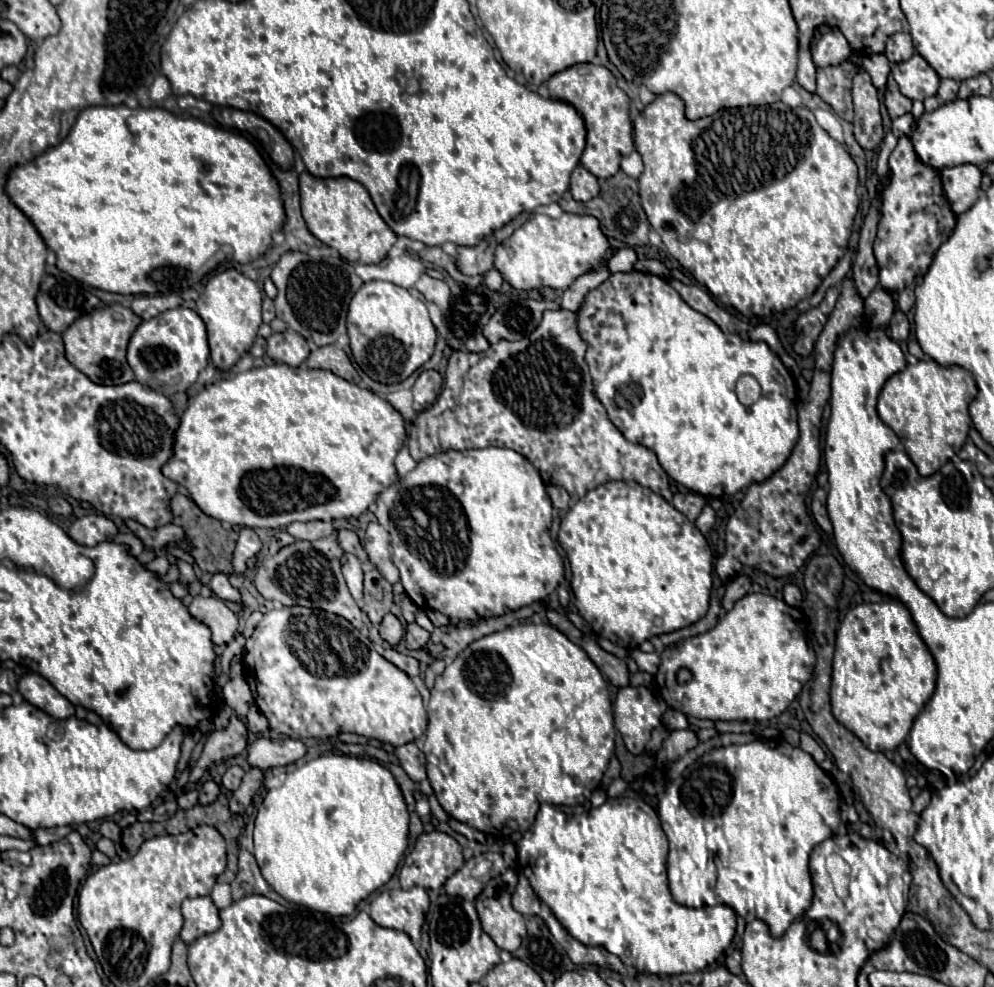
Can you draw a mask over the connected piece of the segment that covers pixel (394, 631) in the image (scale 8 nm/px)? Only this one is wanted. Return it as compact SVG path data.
M387 614L381 620L381 624L379 624L379 634L389 644L399 644L401 638L403 638L403 634L405 634L405 628L403 628L403 624L399 622L399 618L395 614Z

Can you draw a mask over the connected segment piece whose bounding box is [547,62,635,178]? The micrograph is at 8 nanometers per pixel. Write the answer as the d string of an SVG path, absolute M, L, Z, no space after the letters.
M573 64L547 80L551 98L565 100L577 108L585 120L587 146L581 156L581 164L591 170L597 178L609 178L619 172L619 162L625 154L633 152L631 118L629 118L629 96L617 86L615 76L605 66L597 64Z

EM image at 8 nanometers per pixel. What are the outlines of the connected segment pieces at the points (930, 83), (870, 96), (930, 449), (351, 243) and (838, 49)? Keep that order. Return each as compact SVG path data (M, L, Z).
M917 52L907 62L893 66L893 78L911 100L925 100L927 96L933 96L941 82L939 74Z
M861 68L853 82L853 104L855 104L855 140L865 150L873 150L883 142L883 120L881 120L881 98L871 84L869 74Z
M919 360L915 364L907 364L885 382L879 394L877 412L881 420L899 436L919 474L931 476L945 462L953 460L965 444L971 426L967 408L975 396L977 386L967 370L959 366L945 368L935 360Z
M307 170L299 176L301 212L311 234L323 244L335 248L343 258L357 264L379 264L397 240L397 234L383 222L373 206L369 192L347 176L317 178Z
M821 26L815 32L815 42L811 44L811 54L813 62L819 68L825 66L839 66L851 56L851 46L847 38L831 26Z

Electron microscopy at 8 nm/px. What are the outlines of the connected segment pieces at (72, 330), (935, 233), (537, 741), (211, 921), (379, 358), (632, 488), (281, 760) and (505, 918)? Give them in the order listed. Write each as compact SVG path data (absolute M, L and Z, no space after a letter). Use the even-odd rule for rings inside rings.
M101 304L87 314L81 314L65 332L65 354L67 360L77 366L83 374L87 374L93 382L99 384L123 384L135 380L131 366L125 360L127 344L135 328L141 324L141 318L121 304Z
M907 136L899 138L899 144L889 156L889 172L891 176L881 194L881 218L873 250L881 288L887 292L901 292L901 288L907 288L917 274L927 272L935 250L945 238L945 218L953 212L943 196L939 172L931 170L931 166L923 166L923 162L915 158L915 150L911 150Z
M516 623L499 632L493 632L489 636L483 636L481 640L475 640L471 646L467 646L447 668L441 676L437 676L435 686L431 690L431 700L427 704L427 730L425 730L425 758L427 758L427 776L435 790L435 796L443 810L457 818L459 822L481 830L485 834L509 838L513 834L525 834L531 828L531 822L535 820L537 808L541 802L547 804L565 804L575 806L585 800L589 800L591 792L599 786L609 758L615 748L615 728L613 728L613 708L611 698L607 690L607 682L601 676L599 668L591 662L591 658L585 654L583 648L573 644L565 634L561 634L557 628L549 624Z
M199 896L199 898L187 898L181 906L185 924L181 928L179 938L185 944L191 944L203 934L215 932L221 922L219 922L219 910L215 908L213 900L209 896Z
M381 280L365 282L351 298L347 312L347 334L355 362L369 378L381 384L397 384L409 378L431 358L437 340L427 304L409 290Z
M605 482L605 484L597 486L595 490L587 492L563 518L561 530L559 530L559 544L567 552L567 558L569 558L572 572L570 585L572 594L574 594L575 607L579 614L593 626L593 632L597 636L603 636L617 646L623 646L629 650L638 648L645 640L649 640L653 636L661 636L661 634L667 634L667 632L673 632L673 630L679 630L679 628L685 628L685 626L697 622L699 618L705 616L705 612L709 608L711 584L713 584L711 582L711 568L713 568L711 560L713 560L713 556L711 556L711 550L709 550L705 536L699 532L699 528L693 522L689 522L681 512L677 512L663 496L655 494L649 488L639 486L637 482Z
M261 736L249 748L247 760L249 760L251 766L257 766L257 768L269 768L269 766L273 768L273 766L287 766L287 764L303 757L306 752L307 748L301 740L292 738L269 740L269 738ZM273 742L275 742L275 750L273 750ZM297 744L299 744L299 748L297 748Z
M509 868L507 872L491 878L485 886L485 890L477 896L477 912L479 912L479 918L481 918L481 926L483 930L491 936L491 940L501 948L501 950L507 950L507 952L515 952L521 944L521 940L525 938L525 918L523 914L519 914L517 910L513 910L511 906L511 894L515 892L515 886L517 886L517 870Z

